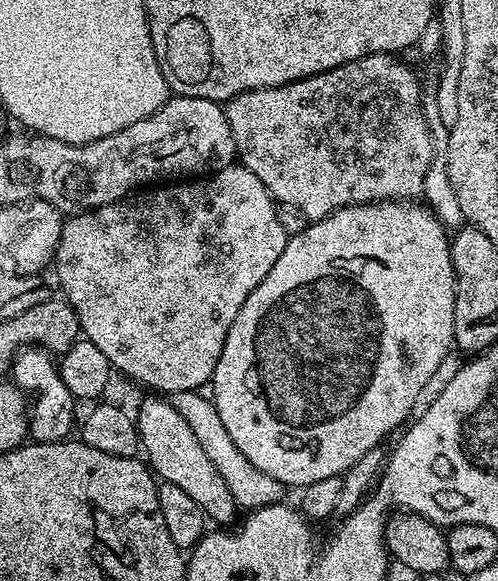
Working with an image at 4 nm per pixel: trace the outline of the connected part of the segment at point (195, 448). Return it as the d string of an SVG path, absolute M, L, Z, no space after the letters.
M159 395L147 396L151 397L145 398L140 403L139 413L137 412L139 444L145 454L146 464L163 481L174 483L175 486L181 487L181 491L186 491L193 499L193 503L201 506L204 514L210 520L212 517L219 524L216 526L230 526L236 520L235 500L233 495L229 495L229 487L225 487L225 479L221 479L217 467L213 467L209 455L205 455L201 443L197 443L197 435L193 435L189 423L185 423L185 419L181 419L179 412L171 406L170 400Z

